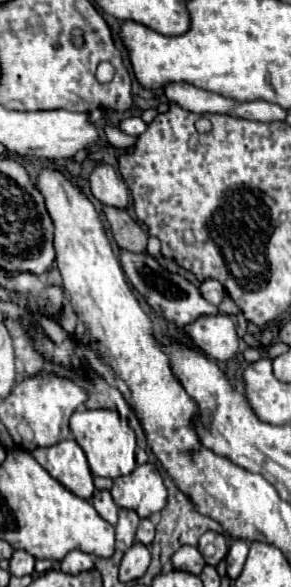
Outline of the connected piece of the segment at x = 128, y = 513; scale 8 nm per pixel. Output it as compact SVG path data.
M119 510L119 522L115 526L117 542L129 548L135 540L135 530L139 526L139 516L133 510Z

